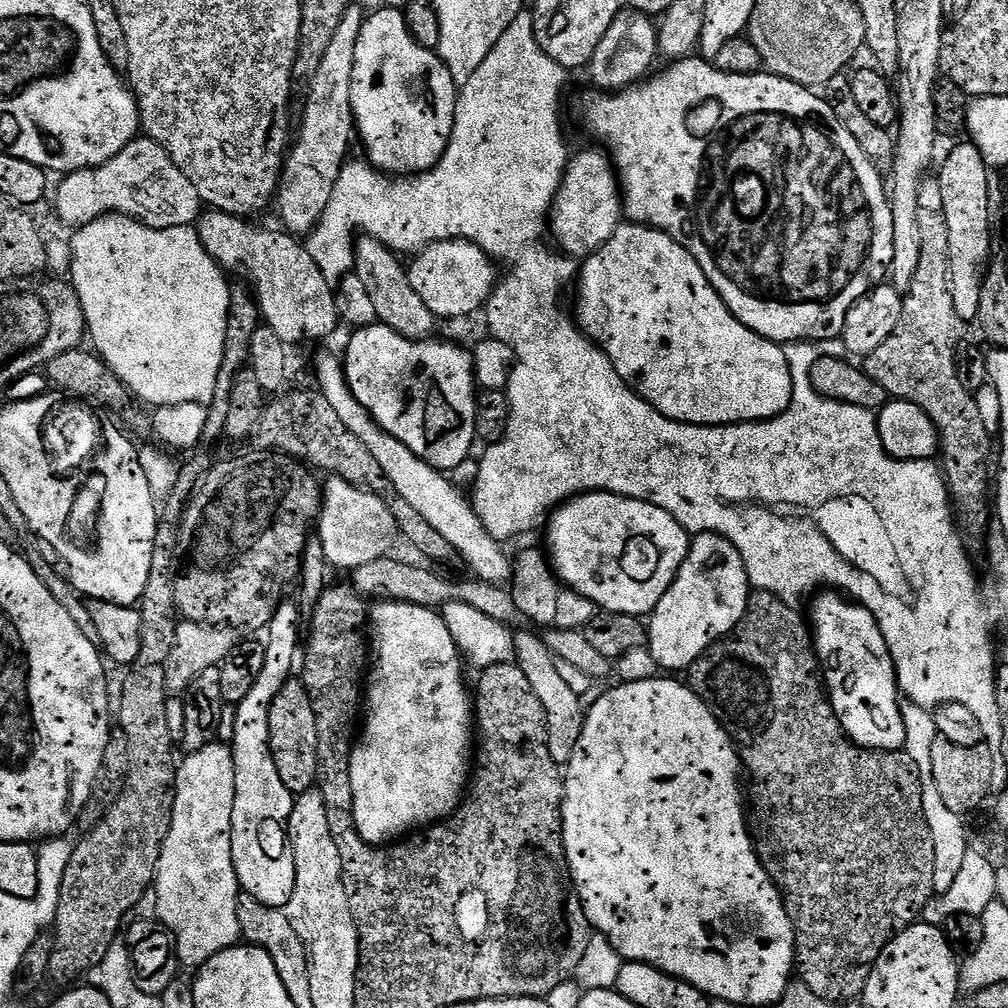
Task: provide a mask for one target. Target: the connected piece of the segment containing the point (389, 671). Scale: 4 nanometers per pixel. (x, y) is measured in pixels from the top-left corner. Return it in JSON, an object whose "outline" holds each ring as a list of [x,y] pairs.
{"outline":[[[382,600],[373,603],[370,608],[370,652],[374,659],[366,672],[366,715],[362,720],[364,733],[361,736],[359,733],[352,749],[350,786],[352,787],[352,813],[358,834],[368,844],[384,846],[389,842],[399,841],[401,837],[413,830],[420,830],[425,826],[447,820],[460,807],[470,784],[470,757],[474,752],[474,704],[470,699],[469,689],[468,692],[464,689],[465,665],[462,663],[461,654],[456,649],[454,638],[450,638],[450,630],[446,630],[446,622],[439,611],[397,600]]]}

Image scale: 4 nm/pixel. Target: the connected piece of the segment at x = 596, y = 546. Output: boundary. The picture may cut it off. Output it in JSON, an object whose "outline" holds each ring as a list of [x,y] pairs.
{"outline":[[[582,492],[578,496],[565,500],[559,508],[555,509],[555,511],[547,517],[546,529],[547,528],[548,548],[546,547],[546,555],[561,585],[563,585],[565,589],[582,594],[582,598],[588,598],[590,602],[594,602],[597,609],[603,610],[604,612],[614,612],[618,616],[635,616],[637,618],[647,617],[658,606],[658,602],[662,602],[666,590],[670,590],[670,586],[676,580],[676,575],[682,566],[682,562],[686,558],[688,545],[690,543],[690,534],[688,531],[666,510],[654,506],[648,500],[635,500],[629,496],[619,496],[613,492]]]}

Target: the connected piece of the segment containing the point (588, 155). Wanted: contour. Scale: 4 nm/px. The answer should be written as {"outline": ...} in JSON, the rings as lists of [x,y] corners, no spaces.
{"outline":[[[603,151],[580,152],[568,161],[568,168],[560,183],[556,201],[552,203],[550,213],[551,231],[556,231],[555,247],[565,256],[587,258],[605,244],[614,234],[614,230],[622,223],[622,189],[616,175],[616,169],[609,157]]]}

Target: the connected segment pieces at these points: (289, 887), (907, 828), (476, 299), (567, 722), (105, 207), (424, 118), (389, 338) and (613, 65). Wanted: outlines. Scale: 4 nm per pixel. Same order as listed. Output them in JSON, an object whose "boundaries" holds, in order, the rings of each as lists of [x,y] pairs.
{"boundaries":[[[[289,602],[277,606],[276,613],[266,627],[268,640],[263,641],[266,650],[266,662],[262,665],[262,674],[258,674],[258,682],[254,682],[254,690],[242,698],[236,707],[236,720],[230,733],[230,747],[234,758],[234,814],[232,815],[232,857],[234,870],[238,874],[241,889],[247,895],[258,898],[271,908],[287,909],[290,894],[294,894],[296,867],[294,866],[294,850],[288,838],[288,819],[292,813],[294,793],[282,786],[282,778],[278,778],[278,766],[274,766],[274,758],[270,754],[268,739],[270,738],[270,702],[282,690],[287,680],[293,679],[292,667],[298,664],[298,649],[302,644],[302,628],[300,632],[300,612]]],[[[753,591],[748,597],[746,614],[740,619],[738,626],[734,626],[728,636],[723,636],[721,640],[711,644],[686,669],[686,683],[720,719],[720,725],[728,731],[740,754],[740,762],[746,769],[747,779],[748,776],[752,779],[752,789],[747,789],[746,792],[746,800],[750,805],[752,843],[756,846],[761,866],[774,882],[780,897],[784,899],[786,914],[794,926],[799,979],[806,986],[810,986],[810,990],[814,990],[818,998],[826,998],[826,1002],[840,1006],[855,996],[856,999],[863,997],[868,973],[882,954],[882,950],[898,933],[904,932],[921,919],[921,912],[934,897],[938,888],[938,878],[934,874],[934,838],[930,838],[930,830],[922,810],[922,778],[918,774],[918,766],[914,766],[914,758],[910,758],[910,754],[903,750],[879,752],[873,748],[859,748],[853,740],[844,735],[832,709],[832,703],[828,701],[809,621],[805,617],[803,620],[796,611],[793,605],[782,602],[774,594]]],[[[443,240],[437,244],[430,244],[413,260],[416,261],[407,265],[410,286],[414,286],[415,293],[441,321],[460,320],[463,316],[474,315],[479,308],[481,311],[487,305],[488,297],[492,295],[492,290],[498,283],[498,271],[496,272],[495,268],[497,265],[493,257],[488,256],[477,244],[471,244],[468,240]]],[[[517,631],[514,636],[514,660],[520,665],[522,674],[526,674],[538,702],[542,702],[542,710],[546,710],[550,758],[554,758],[554,762],[561,766],[568,765],[584,725],[586,708],[585,705],[580,705],[583,704],[581,696],[574,694],[574,690],[570,690],[570,685],[562,679],[562,674],[558,674],[557,659],[539,635]]],[[[147,138],[132,140],[118,154],[114,154],[110,162],[102,162],[102,166],[69,172],[61,180],[64,181],[54,188],[56,212],[62,223],[72,224],[71,226],[83,226],[103,216],[119,214],[139,218],[151,228],[173,228],[195,225],[202,215],[202,201],[198,190],[194,190],[194,182],[190,182],[190,178],[186,178],[186,174],[182,174],[182,170],[174,166],[170,154],[166,154],[166,150],[158,146],[158,142]]],[[[377,7],[376,13],[369,15],[365,19],[362,30],[358,34],[358,46],[354,46],[354,82],[352,83],[352,113],[356,119],[356,132],[358,140],[364,143],[366,159],[372,167],[385,174],[393,176],[415,176],[422,172],[429,172],[433,166],[442,158],[446,146],[452,137],[454,130],[454,114],[456,113],[456,97],[458,95],[458,85],[454,78],[450,78],[450,70],[440,61],[439,55],[433,49],[423,48],[423,46],[413,38],[410,30],[404,21],[404,13],[399,8]]],[[[379,322],[368,328],[357,328],[348,340],[348,357],[343,357],[344,373],[354,398],[372,416],[372,420],[386,434],[398,438],[402,446],[414,450],[422,462],[437,471],[451,474],[462,462],[473,455],[472,444],[477,443],[474,410],[478,385],[472,365],[471,351],[444,340],[429,338],[411,340]]],[[[620,12],[618,18],[610,22],[610,30],[606,30],[602,42],[598,42],[598,50],[594,50],[590,65],[592,80],[596,83],[593,85],[597,89],[615,94],[645,79],[653,71],[652,63],[658,60],[657,31],[653,17],[645,12]]]]}

